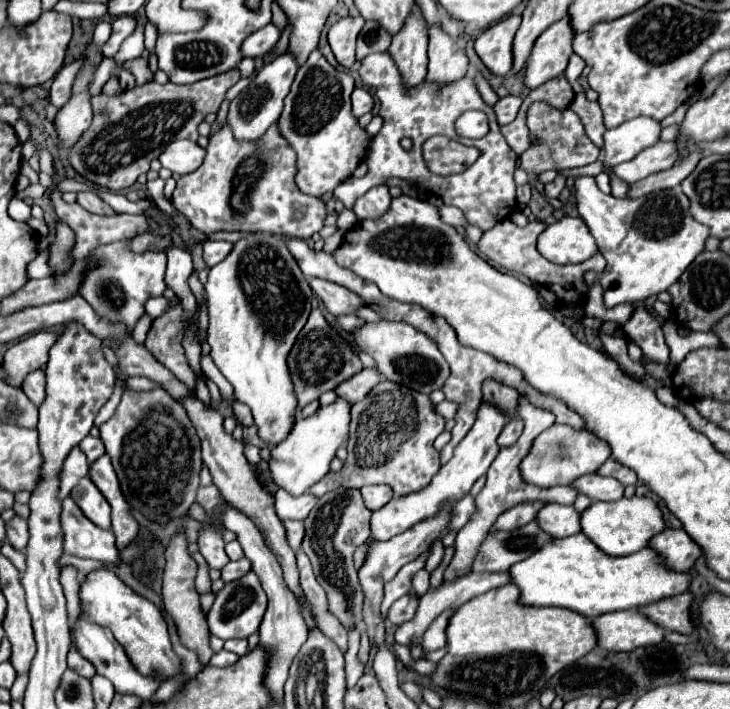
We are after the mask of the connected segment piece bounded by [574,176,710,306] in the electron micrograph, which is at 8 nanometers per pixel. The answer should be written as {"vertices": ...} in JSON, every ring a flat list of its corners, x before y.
{"vertices":[[582,176,574,182,576,202,580,218,590,228,592,236,596,238,598,250,606,258,606,270,600,276,600,284,604,288,604,302,606,306,616,306,622,302,638,304,652,294,660,294,672,286,680,278,680,274,694,262,694,258,704,250,706,238,710,236,708,226,696,222,690,214,690,200,682,192,682,188,666,190,666,192,650,192,642,198,614,198,598,190,594,178]]}

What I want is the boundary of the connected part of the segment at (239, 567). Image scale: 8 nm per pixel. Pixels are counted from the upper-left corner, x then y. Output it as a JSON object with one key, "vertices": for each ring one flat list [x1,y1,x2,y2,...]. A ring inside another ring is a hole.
{"vertices":[[240,558,240,560,236,560,236,562,228,562,222,570,220,570,220,578,224,580,224,582,232,582,232,580,236,580,236,578,242,578,246,572,250,570,250,562,248,562,248,558]]}

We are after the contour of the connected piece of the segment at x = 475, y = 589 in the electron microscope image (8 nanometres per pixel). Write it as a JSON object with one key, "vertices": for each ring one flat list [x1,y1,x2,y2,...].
{"vertices":[[496,572,496,574,470,574,470,576,462,576,456,580,442,580,442,584,438,588,430,588,422,598,420,598,420,606,416,610,416,616,410,622,404,622,402,626,398,626,398,630,394,632,394,640,398,644,410,646,412,640,420,640,424,636,424,632,428,630,428,626,444,612,444,610,456,610,458,606,462,606,464,602,472,600,474,596,480,596,496,586,508,584,508,572]]}

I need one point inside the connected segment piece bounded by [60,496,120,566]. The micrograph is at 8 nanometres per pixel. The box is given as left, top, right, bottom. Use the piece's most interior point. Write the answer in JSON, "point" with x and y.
{"point":[82,538]}

